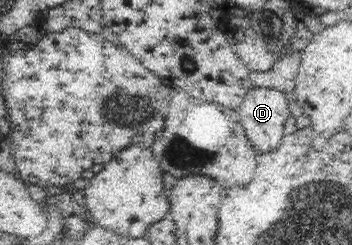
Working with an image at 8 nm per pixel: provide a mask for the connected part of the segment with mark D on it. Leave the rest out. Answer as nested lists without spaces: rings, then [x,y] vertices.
[[[253,86],[237,111],[255,151],[275,148],[284,138],[286,120],[291,118],[287,92],[271,87]]]

